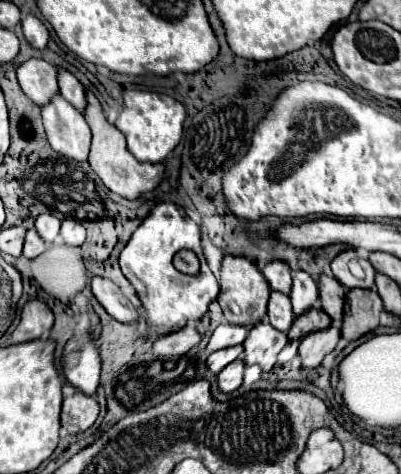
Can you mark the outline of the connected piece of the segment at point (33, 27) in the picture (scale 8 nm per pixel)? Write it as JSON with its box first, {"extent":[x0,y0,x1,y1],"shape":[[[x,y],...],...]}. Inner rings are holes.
{"extent":[22,16,48,50],"shape":[[[26,16],[22,20],[22,32],[24,32],[24,38],[26,42],[32,46],[32,48],[38,48],[38,50],[44,50],[46,44],[48,44],[48,30],[46,26],[34,18],[34,16]]]}

